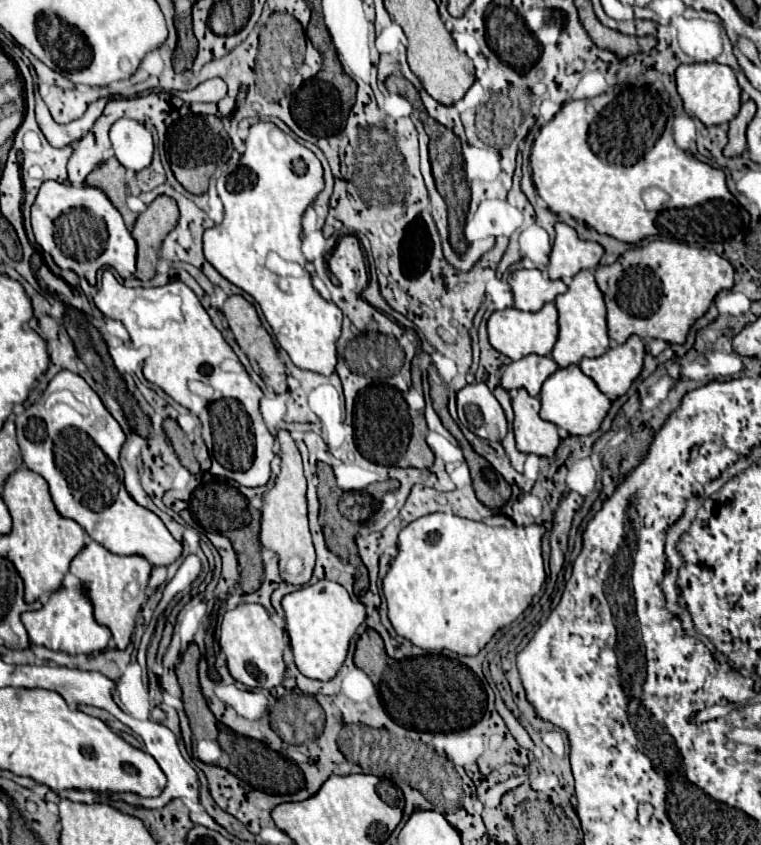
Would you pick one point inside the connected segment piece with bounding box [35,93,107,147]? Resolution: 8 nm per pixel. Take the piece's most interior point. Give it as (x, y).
(58, 135)

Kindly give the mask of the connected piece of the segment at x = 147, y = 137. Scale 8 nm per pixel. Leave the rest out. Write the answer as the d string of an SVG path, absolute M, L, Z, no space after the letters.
M119 119L113 123L109 137L115 157L125 169L141 171L149 167L153 157L153 137L145 125L133 119Z

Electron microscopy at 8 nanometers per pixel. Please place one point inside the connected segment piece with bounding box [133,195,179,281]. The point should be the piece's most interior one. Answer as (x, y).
(161, 216)

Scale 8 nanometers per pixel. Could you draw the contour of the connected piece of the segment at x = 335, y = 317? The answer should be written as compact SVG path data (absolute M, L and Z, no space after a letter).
M255 123L249 129L245 147L247 149L241 155L239 167L227 177L217 179L219 185L217 193L225 205L225 219L221 225L205 231L203 235L205 259L225 279L247 291L261 305L261 311L267 323L271 325L273 335L299 369L331 375L337 365L335 343L341 333L341 309L335 303L325 301L313 289L311 277L305 269L305 257L301 255L301 215L313 203L317 193L323 189L323 167L307 147L297 143L293 137L283 133L273 123Z

